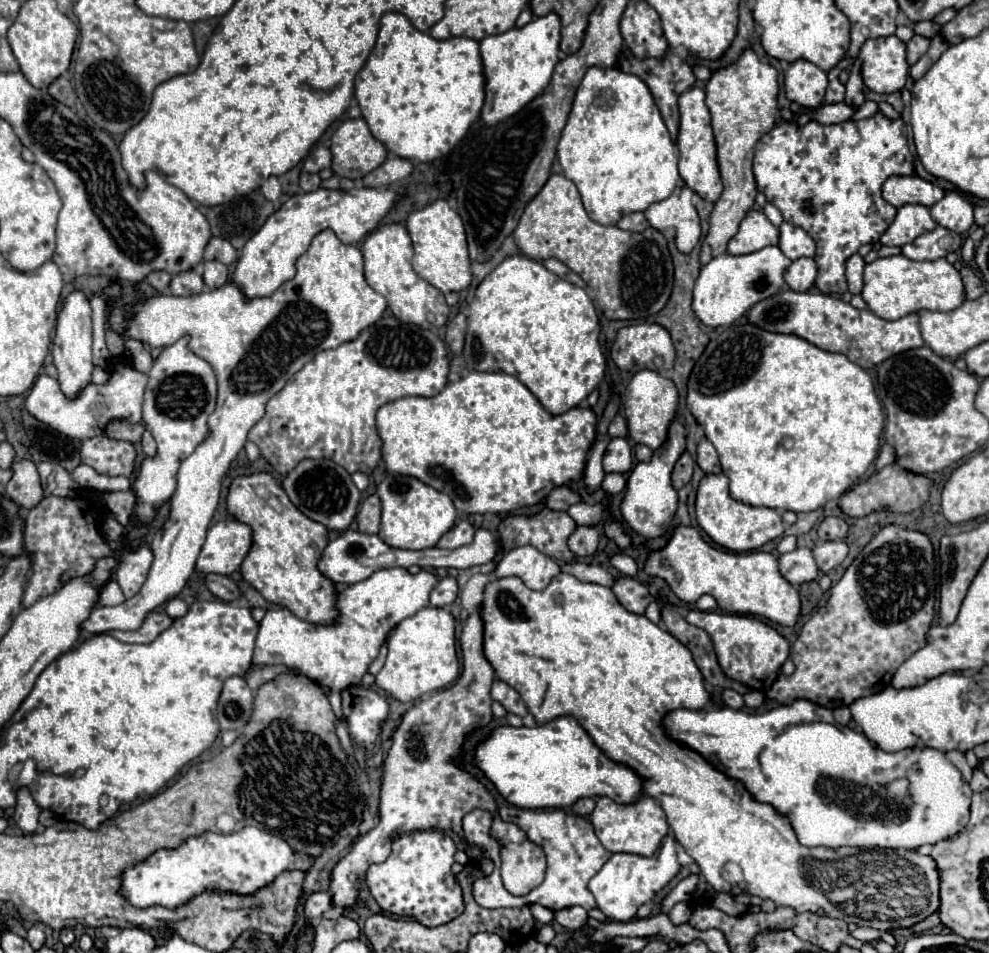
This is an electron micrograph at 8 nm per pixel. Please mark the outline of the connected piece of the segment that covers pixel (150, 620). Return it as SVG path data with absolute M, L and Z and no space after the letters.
M150 612L140 630L134 630L134 632L112 630L112 632L108 632L108 634L112 634L114 638L118 638L118 640L122 640L122 642L150 644L150 642L154 642L164 630L168 630L168 628L172 626L172 622L174 622L174 620L172 620L166 612Z

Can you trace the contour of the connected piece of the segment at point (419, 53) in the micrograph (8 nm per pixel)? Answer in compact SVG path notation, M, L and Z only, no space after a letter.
M384 14L376 46L364 68L356 74L354 88L362 118L366 120L372 136L380 140L390 154L416 162L432 162L446 156L480 116L484 104L484 74L478 42L472 38L434 40L432 36L416 30L404 14Z

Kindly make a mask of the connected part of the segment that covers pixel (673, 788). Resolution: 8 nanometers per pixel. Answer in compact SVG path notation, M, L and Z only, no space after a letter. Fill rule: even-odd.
M564 572L540 592L526 588L516 576L496 578L484 588L480 616L484 622L484 656L496 676L522 696L538 724L546 724L558 716L574 716L610 760L626 764L644 776L644 794L662 802L676 840L696 860L702 876L716 892L746 892L762 900L772 900L776 906L790 906L798 912L814 912L882 932L910 928L938 910L938 870L930 856L904 850L902 856L892 858L888 852L876 850L876 858L872 854L864 858L866 854L860 848L806 848L796 840L790 822L776 814L770 804L758 804L742 784L732 782L702 756L670 740L662 728L666 712L676 708L700 710L710 698L702 674L684 644L652 624L646 616L624 610L610 588L584 584ZM736 867L744 872L742 888L722 878L740 876Z

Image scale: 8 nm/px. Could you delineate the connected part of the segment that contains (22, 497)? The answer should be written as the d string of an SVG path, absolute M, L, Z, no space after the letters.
M16 460L12 464L12 470L14 476L6 484L8 498L26 510L34 508L44 498L44 488L36 472L36 466L30 460Z

